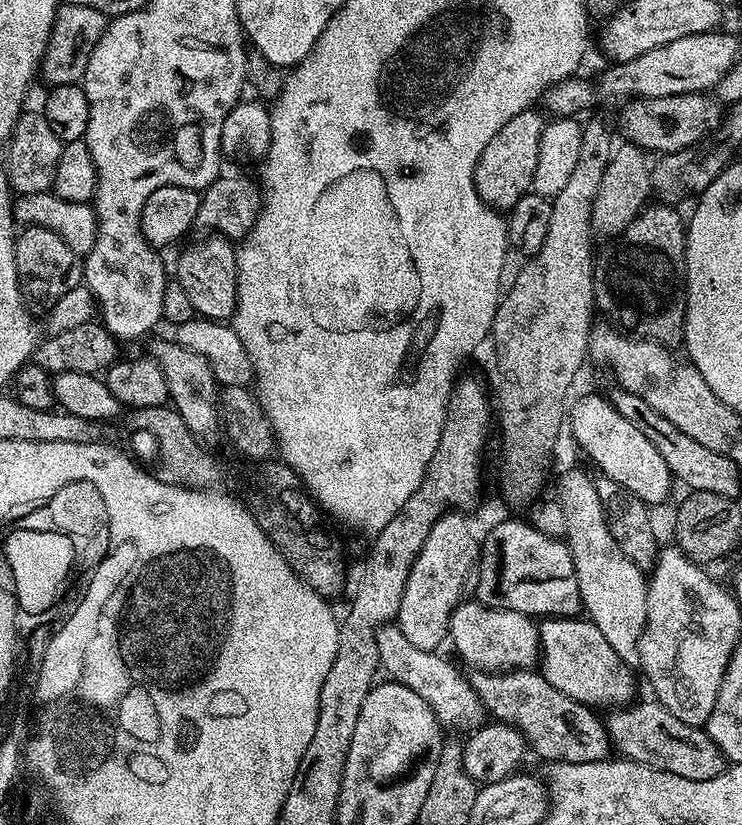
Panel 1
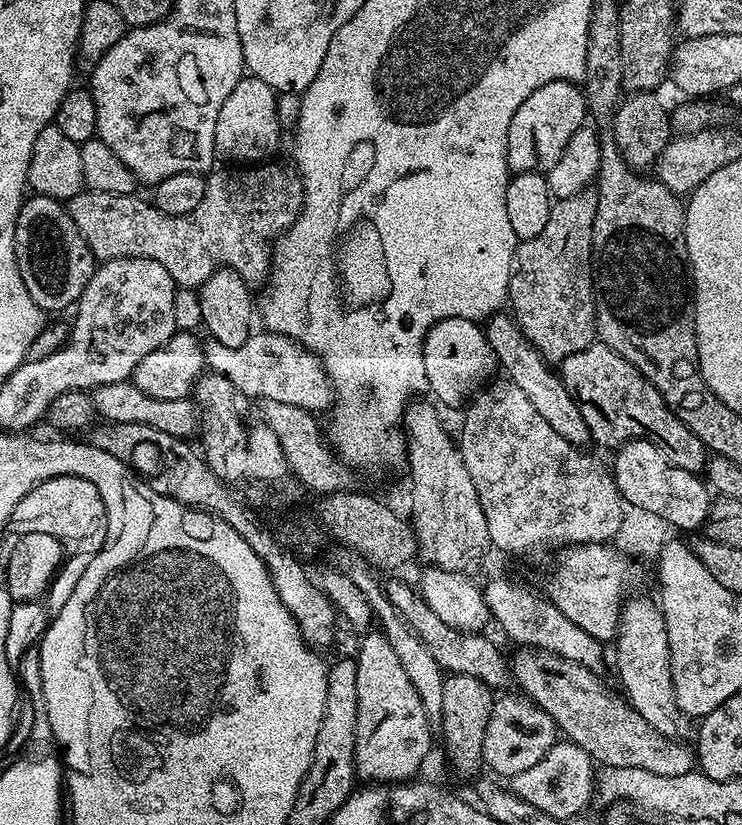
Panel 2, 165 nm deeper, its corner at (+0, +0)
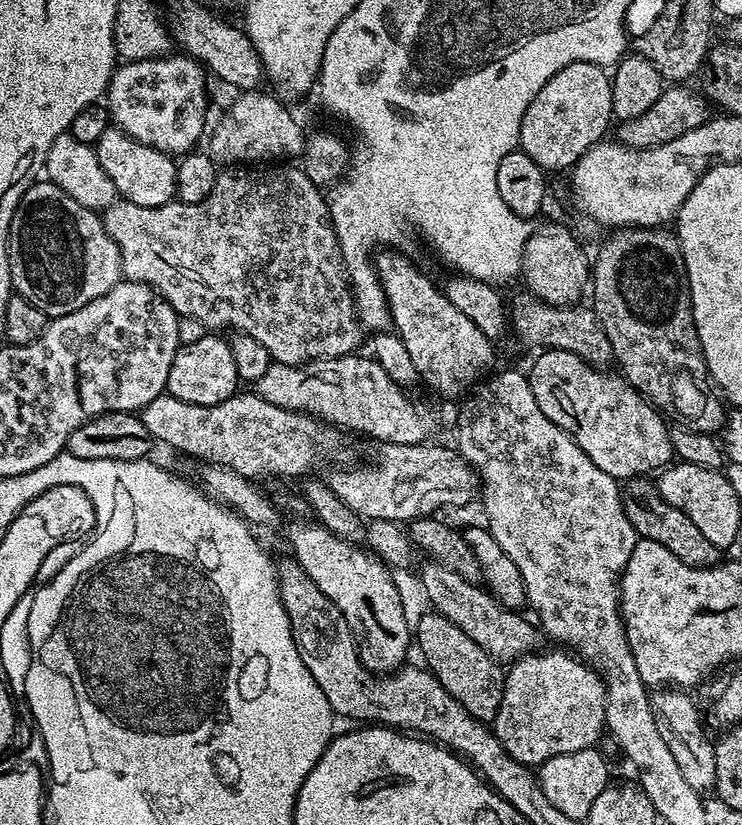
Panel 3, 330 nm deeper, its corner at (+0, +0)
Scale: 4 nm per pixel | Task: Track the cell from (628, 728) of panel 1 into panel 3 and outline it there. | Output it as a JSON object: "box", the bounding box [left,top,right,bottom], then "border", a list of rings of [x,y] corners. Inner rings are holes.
{"box":[420,562,542,662],"border":[[[435,562],[425,563],[425,568],[420,572],[420,584],[428,595],[428,600],[435,611],[441,612],[462,634],[474,638],[486,654],[501,662],[515,662],[525,654],[531,654],[541,647],[542,632],[531,619],[520,616],[519,611],[504,608],[493,597],[487,588],[480,584],[466,582],[454,570],[446,570],[446,566]]]}

